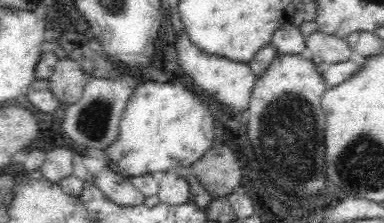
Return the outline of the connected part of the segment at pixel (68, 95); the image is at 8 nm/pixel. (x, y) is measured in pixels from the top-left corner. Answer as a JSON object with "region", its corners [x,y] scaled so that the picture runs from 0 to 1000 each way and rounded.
{"region":[[[167,256],[146,278],[122,363],[141,430],[174,475],[193,466],[208,439],[229,350],[203,283]]]}

